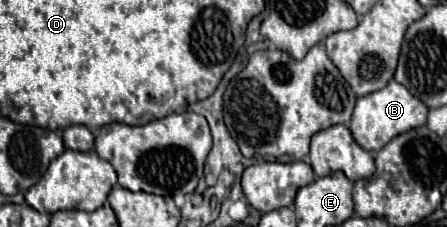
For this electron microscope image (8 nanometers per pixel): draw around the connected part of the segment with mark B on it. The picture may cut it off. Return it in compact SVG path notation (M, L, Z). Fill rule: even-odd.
M391 79L387 83L387 87L369 93L365 97L357 99L349 129L353 133L353 139L365 149L365 151L379 151L383 145L387 145L393 137L409 131L409 129L417 129L421 125L425 125L427 121L427 105L413 97L405 85L397 83L395 79Z

